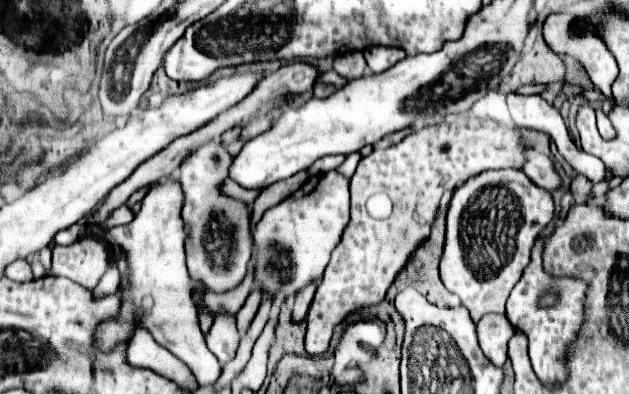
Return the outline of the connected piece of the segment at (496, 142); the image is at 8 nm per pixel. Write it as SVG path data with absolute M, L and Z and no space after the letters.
M468 113L452 117L450 125L430 125L418 133L410 133L398 145L388 149L374 149L368 157L360 159L354 177L350 179L350 221L340 237L340 243L332 251L332 259L324 271L322 283L314 295L310 311L306 315L306 351L320 355L328 349L334 325L338 325L348 313L370 303L380 303L396 279L398 271L406 265L414 249L430 235L432 221L438 213L444 191L464 183L470 175L486 169L510 167L512 163L524 163L524 147L518 143L516 131L492 119L474 119Z

